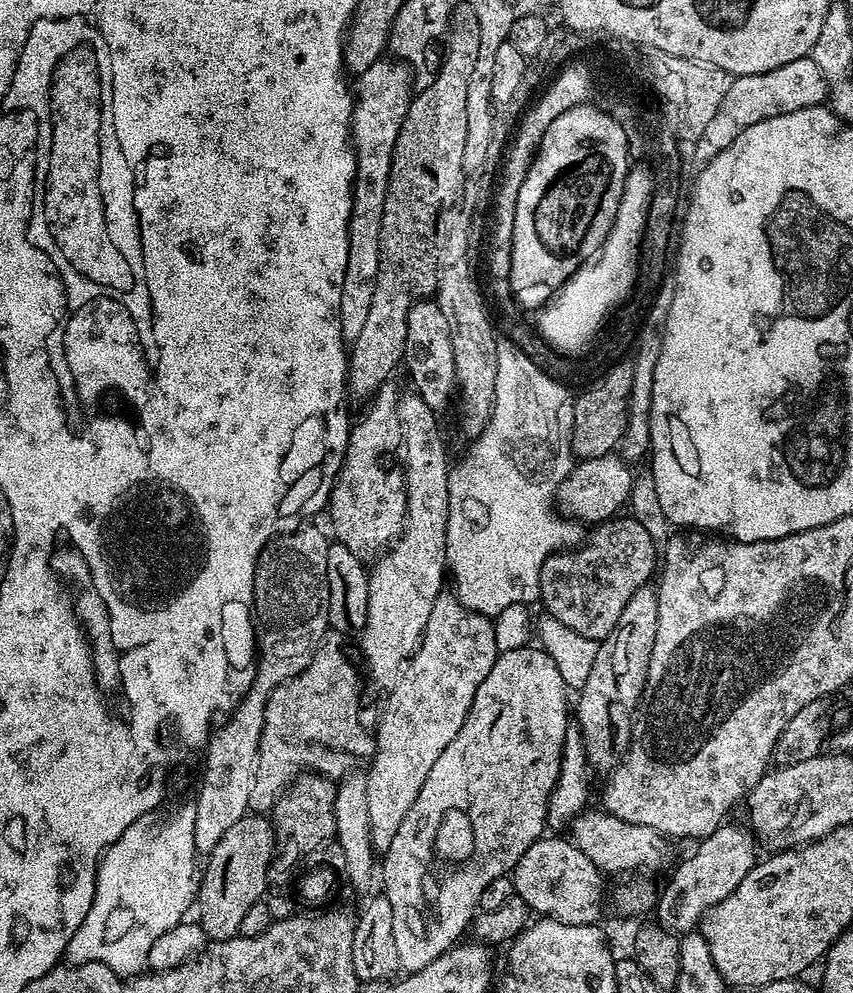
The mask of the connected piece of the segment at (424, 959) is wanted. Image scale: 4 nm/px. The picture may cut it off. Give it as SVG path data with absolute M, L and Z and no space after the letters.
M527 646L500 652L497 655L494 666L490 666L490 674L486 674L486 682L482 682L482 686L478 686L478 694L474 694L474 702L470 706L470 714L466 714L466 722L462 722L462 730L458 730L458 734L454 734L454 742L450 742L450 746L446 746L446 750L442 750L442 754L438 754L438 762L434 762L434 766L430 766L430 774L426 774L426 782L422 782L422 790L418 790L418 798L414 798L414 806L410 806L406 818L402 818L402 826L398 826L398 834L394 834L394 842L390 842L390 850L382 853L382 868L384 864L384 888L382 888L382 894L390 902L390 910L394 910L394 946L398 949L398 962L405 973L417 972L418 970L422 970L422 966L430 966L430 962L434 962L434 958L438 958L443 952L447 952L449 948L453 947L463 937L460 935L463 932L467 933L469 931L470 925L480 906L482 890L486 890L486 886L490 882L494 882L494 878L508 876L511 873L512 867L518 862L518 858L522 858L522 854L526 854L526 850L530 850L530 846L534 846L534 842L545 835L548 823L550 794L558 782L566 734L570 731L570 700L568 704L568 695L570 695L570 689L564 684L558 666L555 665L550 654L540 646Z

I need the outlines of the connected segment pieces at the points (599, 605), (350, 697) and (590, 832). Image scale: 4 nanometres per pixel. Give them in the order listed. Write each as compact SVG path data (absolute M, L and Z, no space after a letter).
M624 515L595 525L589 531L592 533L583 537L579 548L550 554L550 558L542 562L540 571L540 600L548 607L547 615L584 635L586 639L597 642L614 631L618 626L618 618L622 618L622 610L626 610L626 602L634 598L634 590L645 587L658 568L658 549L650 534L646 534L646 526L642 526L642 522L631 515Z
M329 631L313 652L306 670L268 695L256 777L248 803L253 813L271 813L285 788L301 772L319 772L332 778L335 772L345 771L343 756L360 760L376 752L376 737L360 717L360 676L340 640L341 633Z
M585 810L575 816L570 825L570 839L601 873L636 872L639 868L664 868L673 863L669 837L663 836L650 826L638 826L614 818L614 814L603 810Z

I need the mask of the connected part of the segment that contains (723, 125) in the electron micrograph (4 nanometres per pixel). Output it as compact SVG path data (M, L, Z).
M811 55L798 58L794 62L786 62L786 66L778 66L774 70L735 77L730 90L726 90L726 98L722 98L722 106L718 106L718 114L710 118L706 130L702 130L702 134L695 140L693 148L696 149L692 156L697 160L697 165L703 166L728 146L741 130L749 128L754 122L799 108L824 104L827 100L827 82L823 80L822 70L818 70Z

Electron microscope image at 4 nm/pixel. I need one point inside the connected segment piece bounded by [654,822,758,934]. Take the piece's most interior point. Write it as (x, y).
(722, 859)

